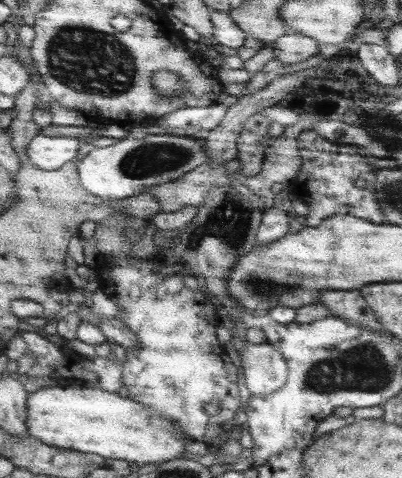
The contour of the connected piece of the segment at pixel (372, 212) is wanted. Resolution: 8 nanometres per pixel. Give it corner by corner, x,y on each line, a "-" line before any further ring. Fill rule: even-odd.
308,129
298,136
298,148
302,166
290,182
290,186
296,198
309,210
306,215
308,226
316,228
324,223
326,218
334,215
357,216
369,220
372,224
383,222
380,207
374,197
375,171
370,168
370,156
360,154
360,148
356,145
335,143
-
358,180
365,180
364,188
356,186

